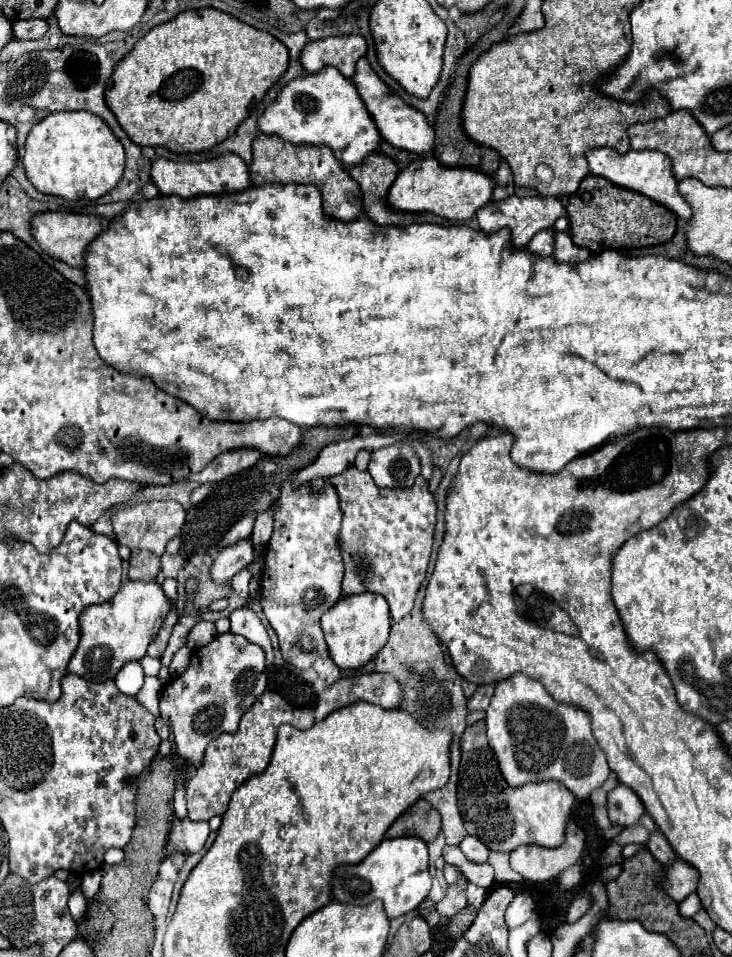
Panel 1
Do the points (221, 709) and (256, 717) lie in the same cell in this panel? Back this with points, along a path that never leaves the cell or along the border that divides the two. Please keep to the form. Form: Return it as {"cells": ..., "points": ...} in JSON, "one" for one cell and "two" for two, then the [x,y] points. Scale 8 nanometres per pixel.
{"cells":"two","points":[[203,761],[207,746],[221,734],[236,732],[243,714],[251,709],[255,700],[260,698],[267,688]]}

